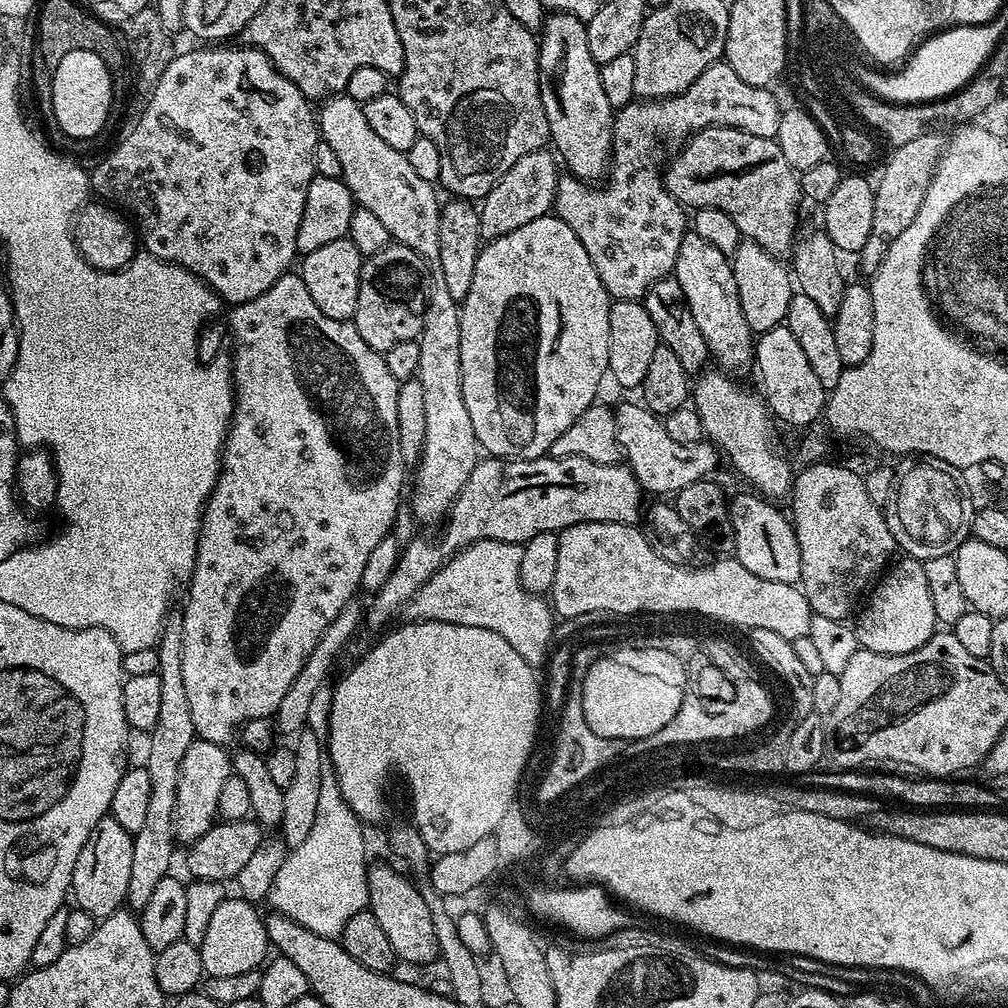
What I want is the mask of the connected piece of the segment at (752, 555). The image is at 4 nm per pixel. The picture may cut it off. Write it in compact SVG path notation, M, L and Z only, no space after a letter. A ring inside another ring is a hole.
M744 490L731 497L728 505L730 522L732 523L731 551L734 558L750 574L758 574L758 578L770 578L770 582L786 582L796 584L802 574L802 554L798 550L796 531L792 529L791 519L776 509L773 501L752 490Z

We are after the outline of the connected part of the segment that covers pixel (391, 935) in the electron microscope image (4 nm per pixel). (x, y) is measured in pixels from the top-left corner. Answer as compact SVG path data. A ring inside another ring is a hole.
M373 863L368 869L367 911L378 918L378 926L386 934L390 946L394 946L397 961L408 964L428 964L437 959L440 944L434 934L434 922L430 918L430 906L421 895L419 887L411 884L400 872L388 864Z

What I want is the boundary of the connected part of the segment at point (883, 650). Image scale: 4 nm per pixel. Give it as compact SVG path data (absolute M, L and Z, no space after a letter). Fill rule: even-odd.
M897 559L881 575L867 600L859 609L860 621L854 624L856 643L861 648L874 650L878 654L906 654L910 650L918 650L918 646L926 643L933 632L937 631L938 621L930 589L926 587L926 570L921 561Z

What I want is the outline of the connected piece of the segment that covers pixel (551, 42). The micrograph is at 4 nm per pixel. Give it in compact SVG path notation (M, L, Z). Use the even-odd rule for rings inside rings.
M552 10L545 15L544 25L538 30L540 97L546 110L550 144L563 167L580 180L600 182L605 179L612 158L614 109L606 102L606 94L602 94L600 65L590 58L587 29L585 21L569 12Z

